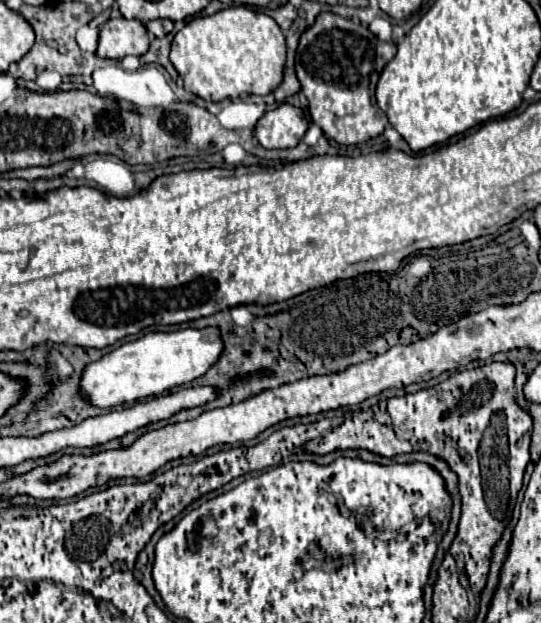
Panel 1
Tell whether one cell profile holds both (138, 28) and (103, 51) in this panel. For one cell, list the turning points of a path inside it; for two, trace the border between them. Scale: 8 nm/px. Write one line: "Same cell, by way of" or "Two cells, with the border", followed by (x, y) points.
Same cell, by way of (127, 28)

